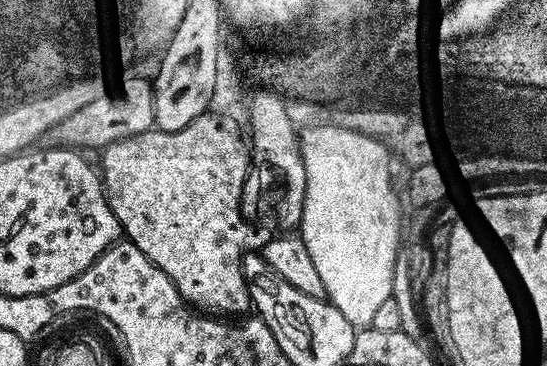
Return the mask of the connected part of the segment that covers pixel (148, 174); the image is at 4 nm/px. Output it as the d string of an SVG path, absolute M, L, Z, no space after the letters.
M204 114L198 116L193 122L189 122L189 126L185 126L181 130L173 130L172 132L152 130L150 132L142 132L136 136L130 136L124 140L118 140L115 144L110 144L109 147L102 149L101 152L101 156L103 156L101 183L103 192L107 195L107 205L111 207L115 217L119 219L119 227L122 235L130 240L132 244L135 244L137 250L141 250L141 254L148 256L148 258L168 276L173 282L173 286L177 288L183 295L183 299L186 300L192 308L202 310L207 314L218 314L223 318L239 318L244 314L250 313L253 308L251 295L249 294L247 283L243 277L243 257L254 249L251 247L253 247L255 243L257 243L256 245L260 243L258 230L250 228L250 226L246 224L248 221L241 211L243 183L247 181L247 173L249 171L249 165L247 165L249 148L245 143L244 135L242 138L239 134L238 126L235 125L229 117L211 115L212 114Z

